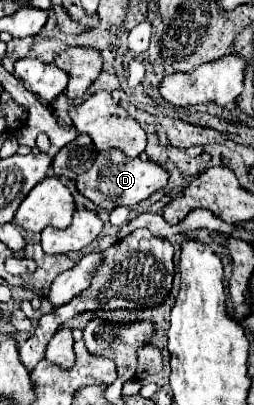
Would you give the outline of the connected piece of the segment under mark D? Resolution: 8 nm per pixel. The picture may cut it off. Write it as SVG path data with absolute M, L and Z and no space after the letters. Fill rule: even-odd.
M100 151L96 155L94 165L76 177L76 189L78 193L82 193L86 199L90 199L94 205L112 211L116 207L134 207L140 201L148 199L152 193L156 193L158 189L162 189L168 183L168 173L152 163L152 161L144 161L140 157L136 159L126 159L120 155L120 151Z

